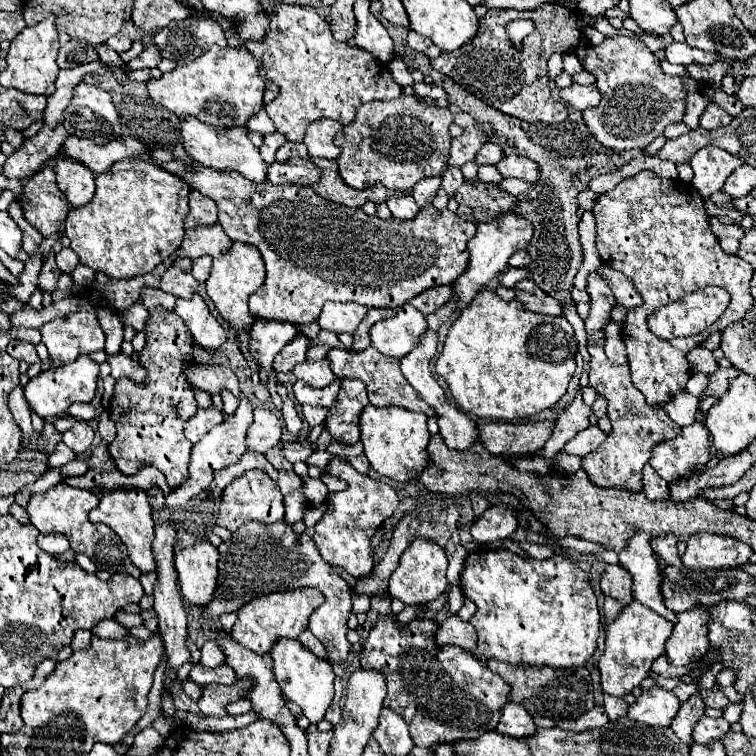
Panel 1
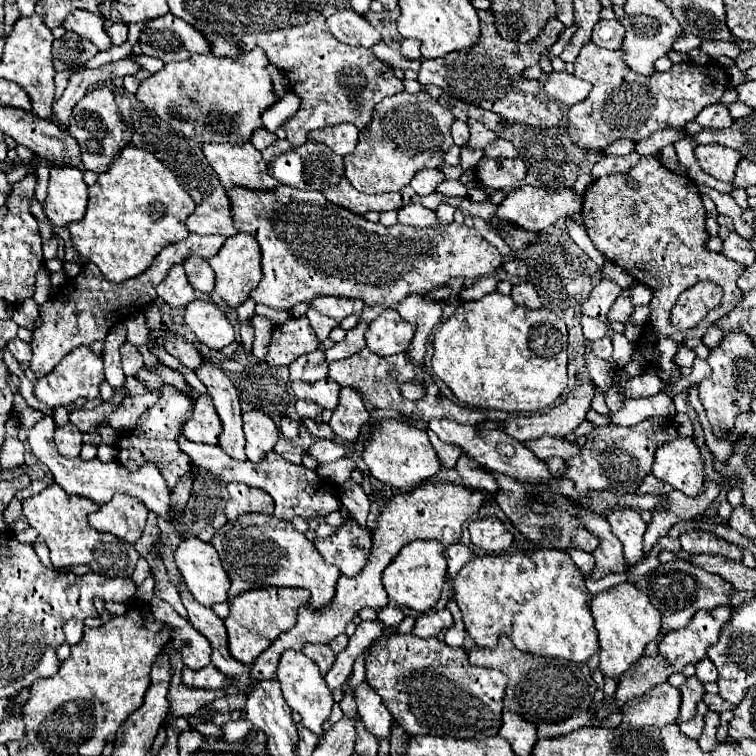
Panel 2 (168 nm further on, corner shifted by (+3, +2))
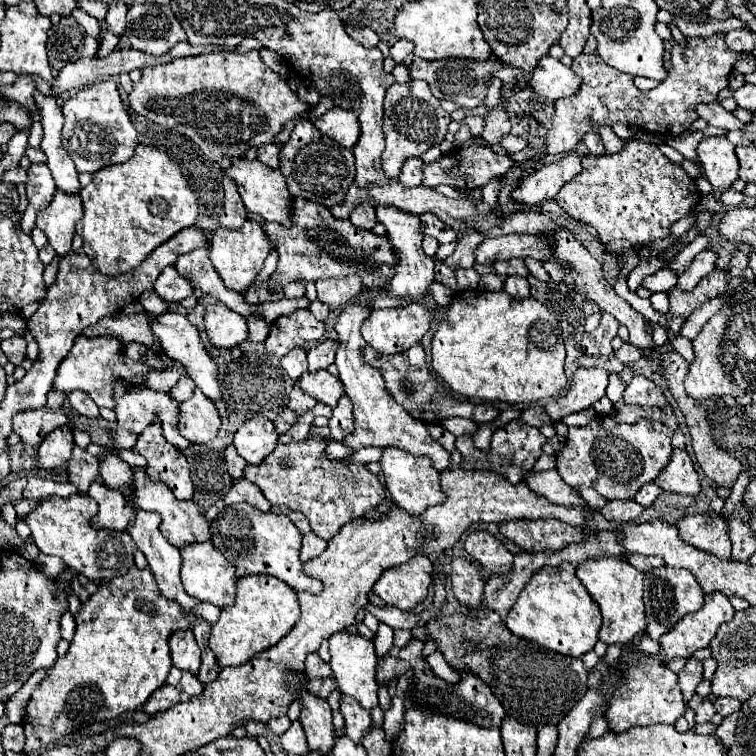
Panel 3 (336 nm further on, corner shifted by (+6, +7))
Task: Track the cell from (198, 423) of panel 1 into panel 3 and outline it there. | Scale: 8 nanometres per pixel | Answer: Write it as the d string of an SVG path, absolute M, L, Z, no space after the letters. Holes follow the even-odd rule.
M195 388L193 396L181 404L179 412L181 436L193 444L203 444L217 436L219 426L221 418L215 404L199 388Z

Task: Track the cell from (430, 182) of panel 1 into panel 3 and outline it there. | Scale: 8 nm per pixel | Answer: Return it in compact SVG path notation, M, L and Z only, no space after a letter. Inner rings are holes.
M413 158L405 162L405 168L401 168L401 176L399 182L403 186L419 186L423 182L423 160L421 158Z

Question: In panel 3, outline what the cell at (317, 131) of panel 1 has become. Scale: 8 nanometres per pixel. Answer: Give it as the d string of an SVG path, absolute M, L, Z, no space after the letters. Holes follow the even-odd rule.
M331 108L313 122L325 136L339 142L343 148L353 148L359 140L359 124L355 112L343 108Z

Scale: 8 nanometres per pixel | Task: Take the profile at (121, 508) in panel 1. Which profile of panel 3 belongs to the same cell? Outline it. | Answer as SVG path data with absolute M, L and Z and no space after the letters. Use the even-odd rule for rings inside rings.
M91 484L87 494L99 504L97 514L91 518L93 528L127 530L133 524L135 508L125 500L119 490L109 490L101 484Z

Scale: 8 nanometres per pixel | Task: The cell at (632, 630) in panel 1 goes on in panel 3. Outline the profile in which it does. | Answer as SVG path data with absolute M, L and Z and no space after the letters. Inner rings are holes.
M607 556L607 558L593 558L577 566L577 578L591 594L593 602L597 602L603 618L603 626L599 630L599 640L607 646L611 644L629 644L635 636L645 634L647 628L647 614L643 604L643 572L633 568L629 562Z

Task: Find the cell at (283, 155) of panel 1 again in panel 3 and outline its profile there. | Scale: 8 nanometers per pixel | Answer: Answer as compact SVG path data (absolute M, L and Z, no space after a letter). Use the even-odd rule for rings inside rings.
M265 144L265 146L259 146L257 158L259 158L263 164L267 164L267 166L277 168L277 166L279 166L279 150L281 150L279 144Z

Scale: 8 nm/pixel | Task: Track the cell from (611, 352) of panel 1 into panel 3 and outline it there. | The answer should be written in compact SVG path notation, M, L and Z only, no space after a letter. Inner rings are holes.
M601 310L601 322L599 322L599 326L591 334L583 336L583 340L581 340L583 352L589 354L589 356L613 354L611 340L617 334L617 328L619 328L619 322L609 312Z

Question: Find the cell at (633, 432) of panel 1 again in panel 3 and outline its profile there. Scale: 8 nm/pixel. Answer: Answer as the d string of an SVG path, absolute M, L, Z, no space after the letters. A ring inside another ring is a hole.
M597 416L587 426L569 428L565 446L557 452L557 472L573 488L589 486L601 496L633 498L637 490L653 482L671 456L673 430L657 420L617 424L611 416Z

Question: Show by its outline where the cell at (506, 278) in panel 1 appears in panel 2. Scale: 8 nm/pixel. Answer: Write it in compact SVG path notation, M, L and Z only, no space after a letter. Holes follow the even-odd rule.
M482 277L482 279L474 281L474 283L468 283L468 285L460 291L460 299L462 299L462 301L480 299L480 297L484 297L488 291L496 291L496 283L498 283L496 277Z

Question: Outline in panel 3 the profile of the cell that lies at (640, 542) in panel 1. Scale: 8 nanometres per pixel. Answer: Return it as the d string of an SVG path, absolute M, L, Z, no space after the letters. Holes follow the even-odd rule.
M611 500L599 512L601 512L601 516L605 520L623 522L623 520L635 520L635 518L639 518L639 514L643 512L643 506L637 504L635 500Z

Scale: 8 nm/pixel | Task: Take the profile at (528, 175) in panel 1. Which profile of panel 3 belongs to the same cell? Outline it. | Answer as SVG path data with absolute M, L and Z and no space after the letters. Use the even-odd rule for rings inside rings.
M471 144L467 148L455 148L449 154L443 154L439 162L425 164L425 180L423 186L437 186L437 184L449 184L461 190L473 190L473 188L483 188L491 178L501 178L507 174L507 170L515 164L515 160L509 154L497 154L489 148Z

